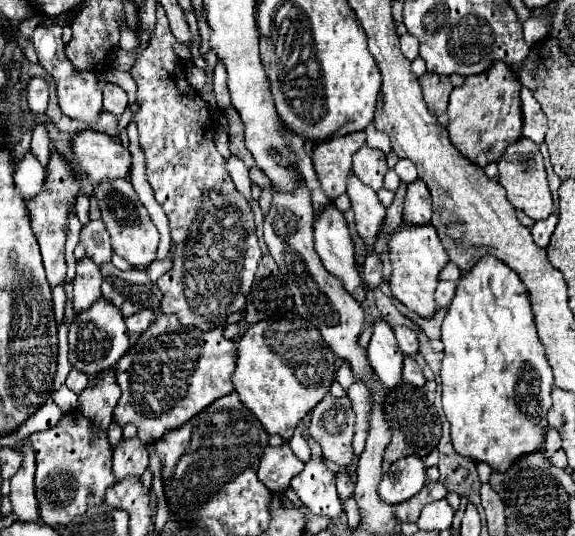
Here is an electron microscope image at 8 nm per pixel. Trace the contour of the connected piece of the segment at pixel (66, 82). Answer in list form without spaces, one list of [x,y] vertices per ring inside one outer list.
[[[38,26],[32,34],[32,42],[38,54],[38,64],[50,74],[50,78],[56,84],[58,94],[58,106],[60,110],[76,120],[82,120],[86,124],[96,124],[102,114],[102,86],[106,80],[96,72],[78,72],[72,68],[72,64],[64,56],[64,42],[62,42],[62,28],[60,26]]]

